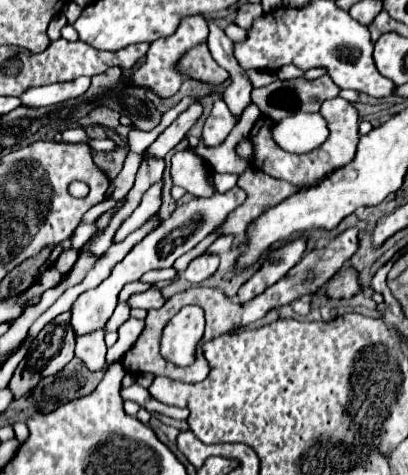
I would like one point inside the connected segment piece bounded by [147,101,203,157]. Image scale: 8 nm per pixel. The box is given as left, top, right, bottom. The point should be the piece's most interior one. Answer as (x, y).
(176, 131)

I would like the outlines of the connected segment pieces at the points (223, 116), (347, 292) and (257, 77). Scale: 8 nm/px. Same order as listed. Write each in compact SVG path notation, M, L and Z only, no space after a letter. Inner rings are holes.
M222 99L215 101L201 131L203 145L217 147L219 143L223 143L223 139L229 135L233 127L235 127L235 117L227 111L225 102Z
M341 269L323 289L327 291L329 297L349 299L361 289L361 283L359 283L359 277L357 277L355 269Z
M247 71L247 79L251 81L253 87L265 87L275 81L275 73L269 71Z

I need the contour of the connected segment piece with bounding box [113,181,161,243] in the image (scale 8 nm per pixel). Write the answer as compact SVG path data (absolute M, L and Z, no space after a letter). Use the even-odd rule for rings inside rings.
M157 181L155 185L151 185L151 187L143 193L139 207L131 213L131 217L127 217L127 219L121 223L121 227L117 229L117 233L115 233L115 237L113 237L113 243L123 241L131 231L139 229L151 215L155 215L155 213L159 211L159 207L161 207L161 181Z

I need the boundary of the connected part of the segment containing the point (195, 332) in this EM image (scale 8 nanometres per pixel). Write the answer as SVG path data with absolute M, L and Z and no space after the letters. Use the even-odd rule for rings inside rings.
M197 305L183 307L175 321L169 321L161 333L160 353L167 361L187 367L195 361L195 347L203 337L203 309Z

